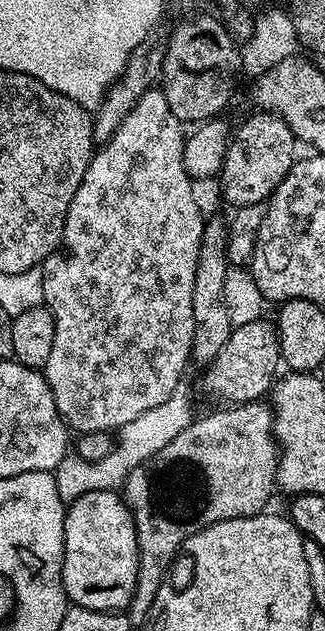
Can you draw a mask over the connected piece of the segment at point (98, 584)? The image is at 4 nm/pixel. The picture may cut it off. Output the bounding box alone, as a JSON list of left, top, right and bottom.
[63,490,139,612]

